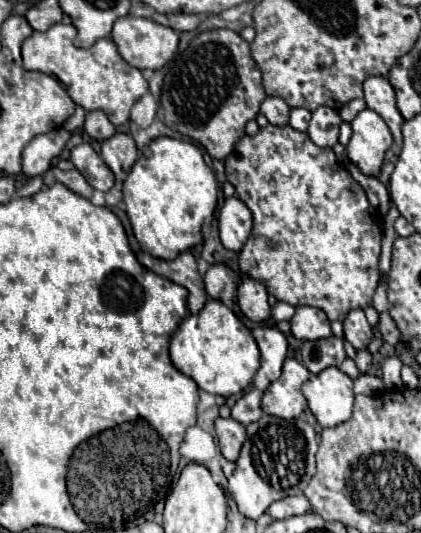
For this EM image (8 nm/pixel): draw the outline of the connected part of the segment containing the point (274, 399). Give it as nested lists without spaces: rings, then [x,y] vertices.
[[[288,358],[282,366],[282,376],[274,380],[262,396],[264,414],[272,414],[284,420],[298,418],[306,408],[306,398],[300,388],[308,380],[308,376],[310,372],[304,364]]]

